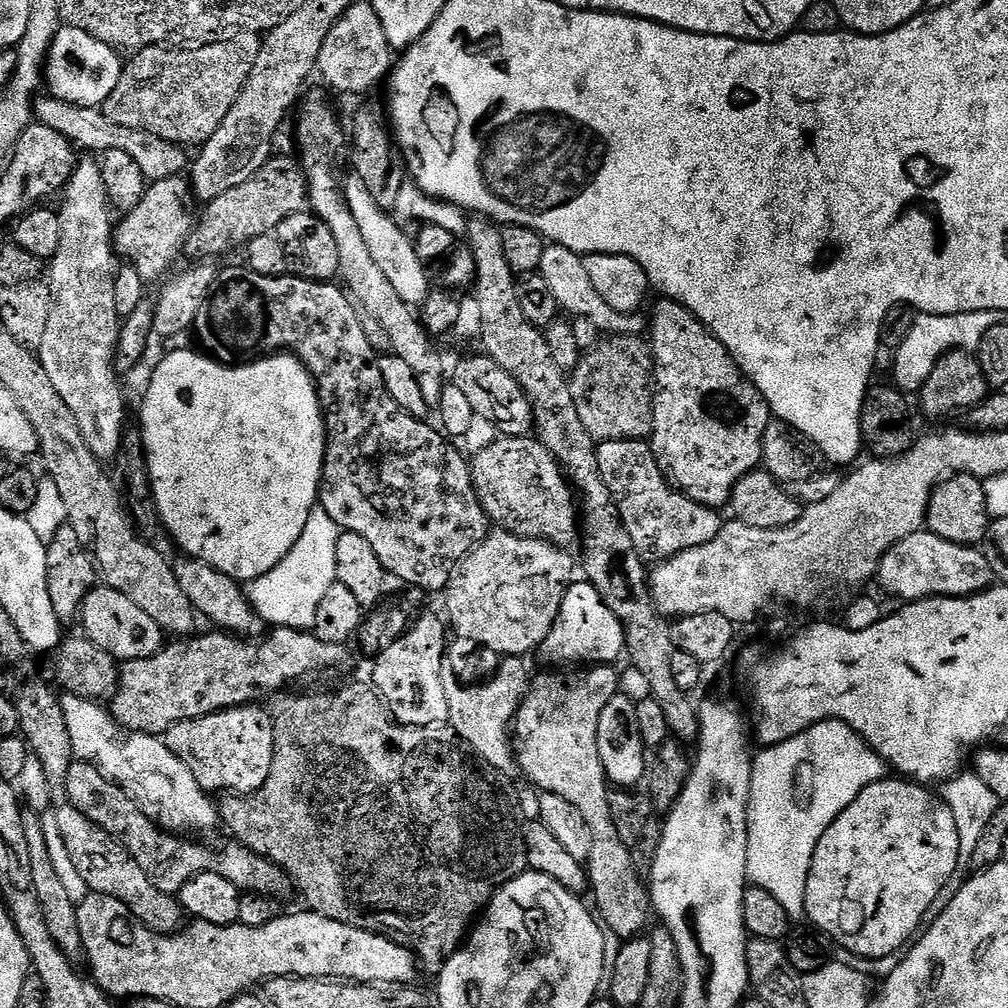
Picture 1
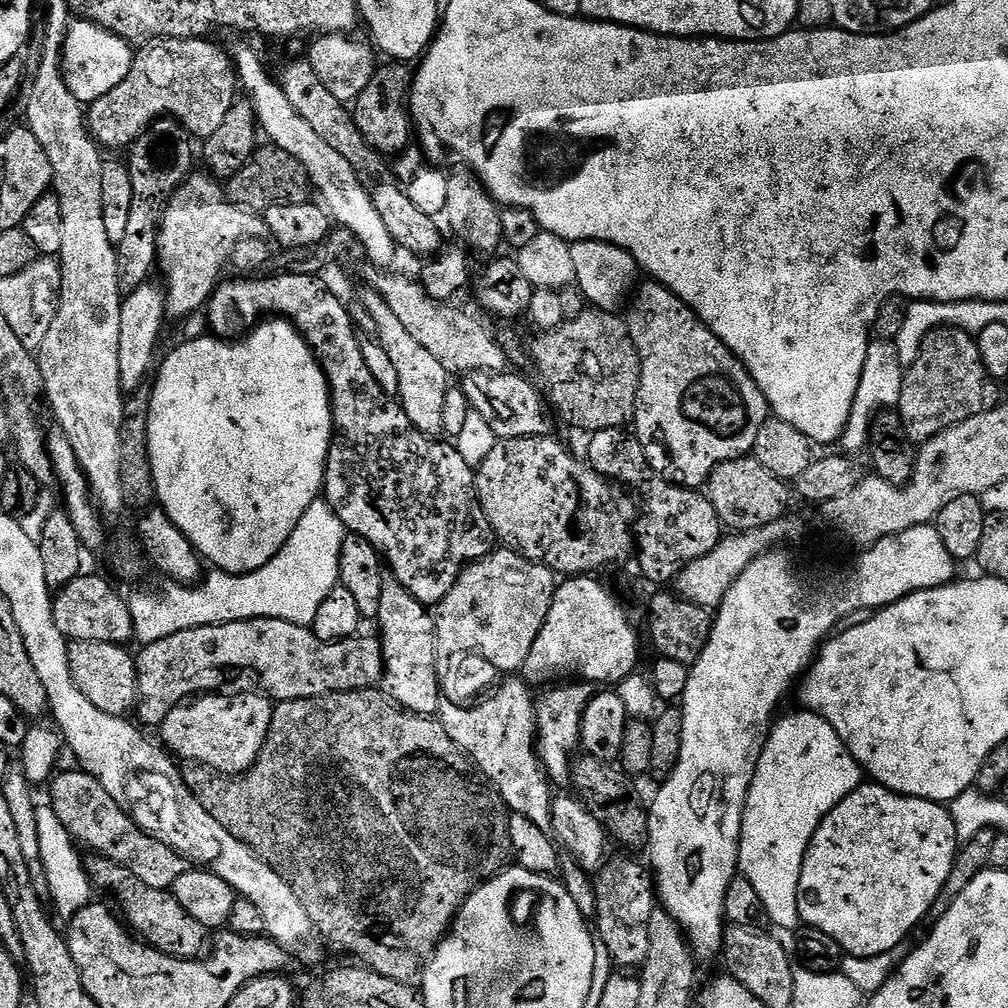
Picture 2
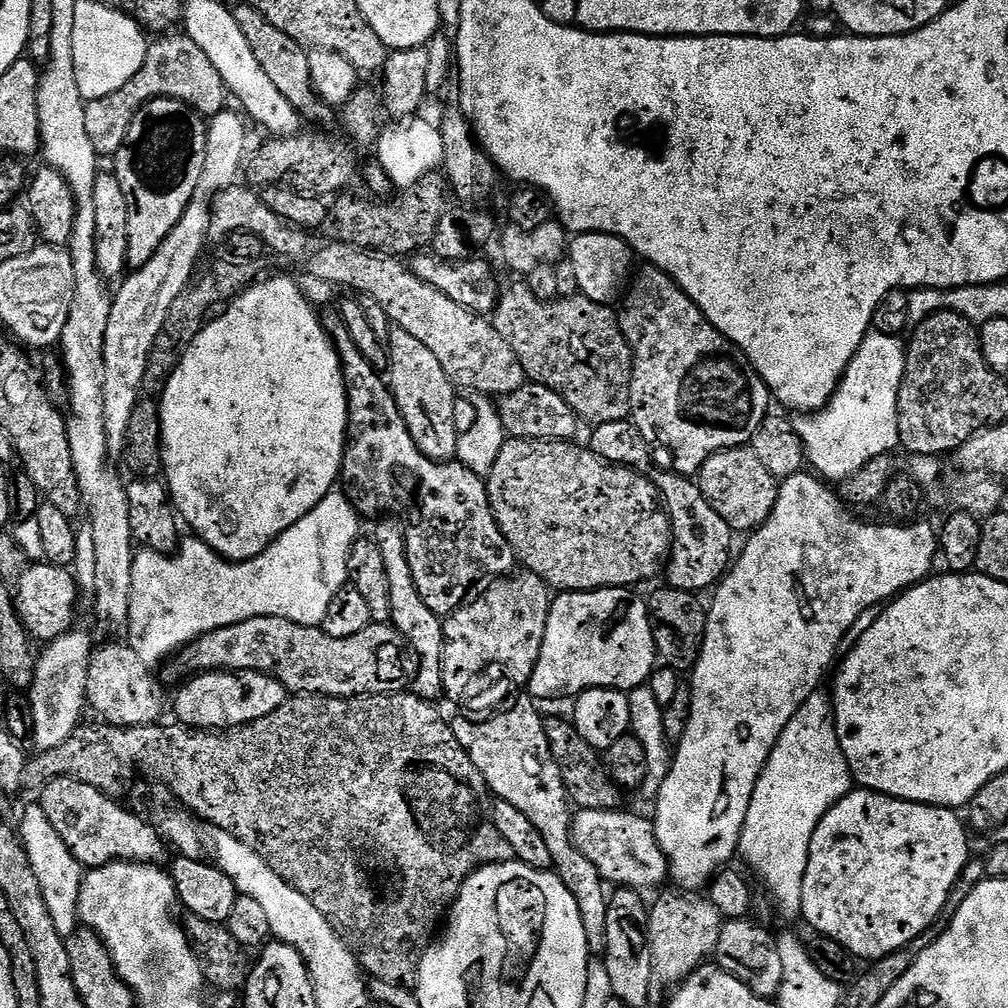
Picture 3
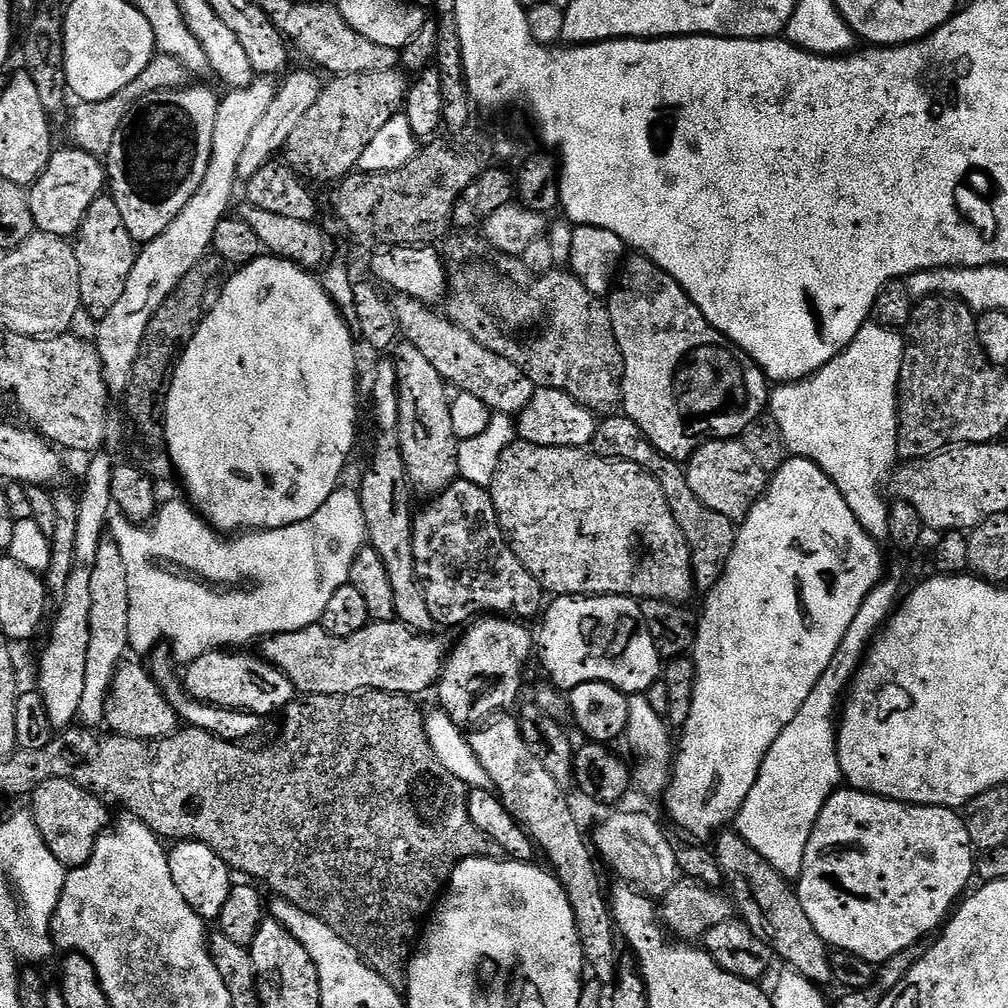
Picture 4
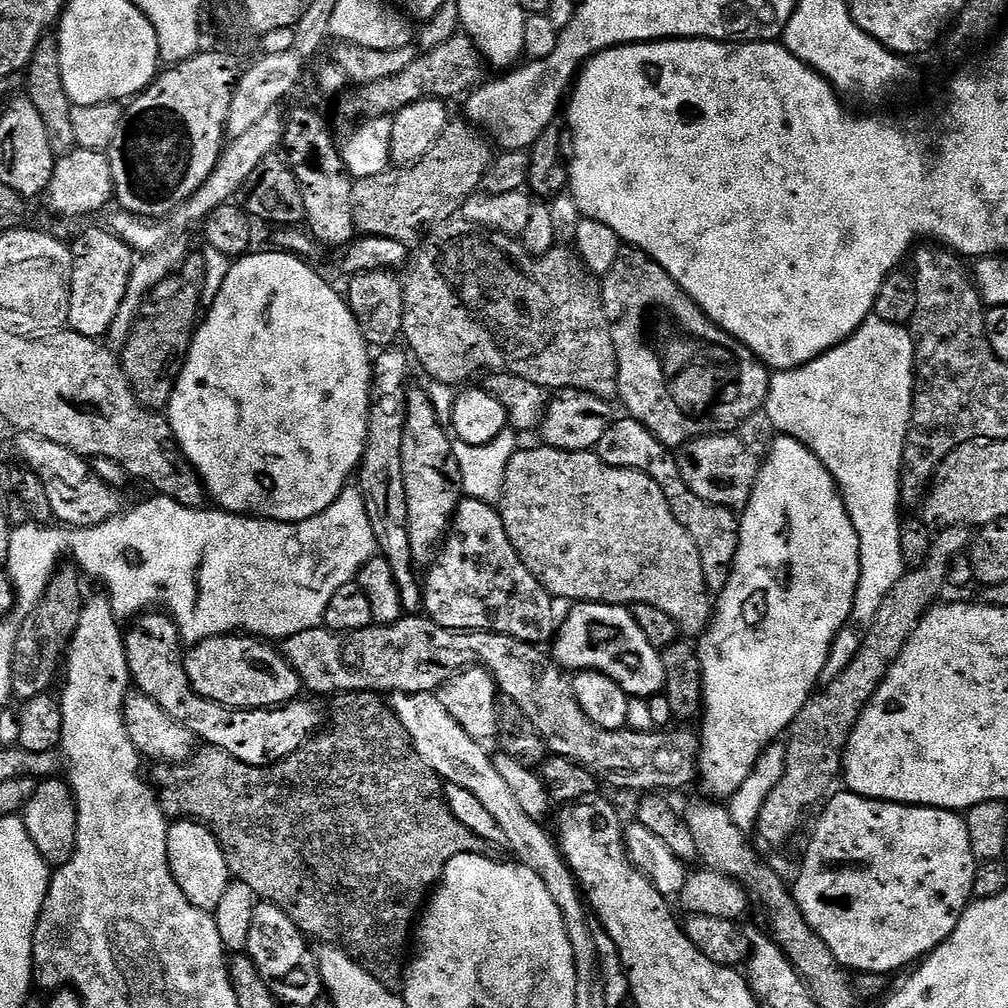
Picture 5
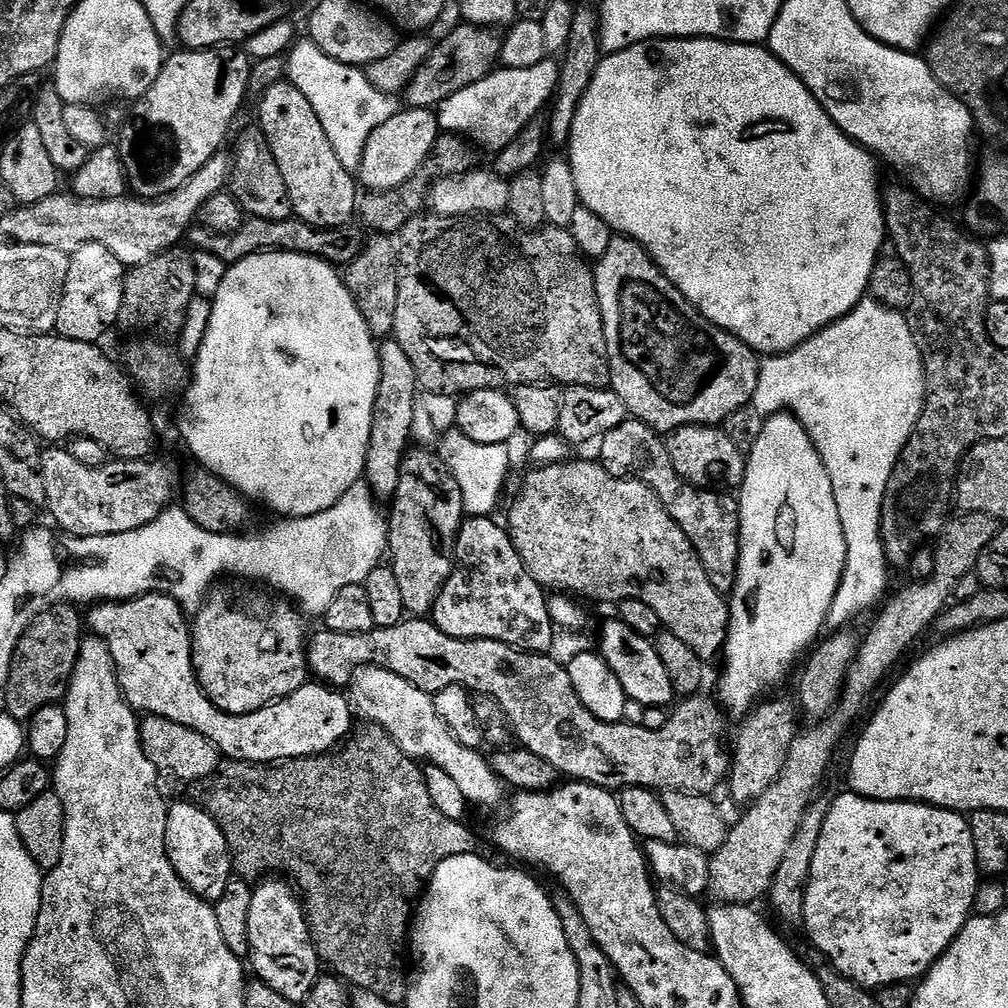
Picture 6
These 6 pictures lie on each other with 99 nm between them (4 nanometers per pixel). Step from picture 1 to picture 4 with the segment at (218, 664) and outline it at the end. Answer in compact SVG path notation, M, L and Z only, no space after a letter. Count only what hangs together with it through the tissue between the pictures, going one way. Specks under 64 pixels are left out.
M391 620L390 622L370 622L362 630L358 630L358 634L350 634L350 638L338 638L334 634L330 634L324 628L313 626L303 628L302 630L294 630L293 632L283 632L282 634L274 634L273 636L265 636L262 640L264 644L263 659L272 664L278 670L282 670L282 674L286 674L286 678L290 678L290 682L296 688L297 693L305 696L355 696L357 692L391 692L409 698L419 697L419 692L424 692L428 687L435 685L440 678L440 671L444 668L446 659L446 644L439 640L436 634L421 634L413 632L412 629L400 623L399 620Z

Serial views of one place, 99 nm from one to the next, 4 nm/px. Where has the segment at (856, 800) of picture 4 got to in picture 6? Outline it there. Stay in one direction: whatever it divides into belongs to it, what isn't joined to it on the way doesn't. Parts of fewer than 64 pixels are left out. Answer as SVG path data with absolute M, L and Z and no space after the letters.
M845 790L836 801L833 799L828 805L828 817L818 838L818 850L814 854L812 873L808 879L802 928L808 931L813 946L828 959L825 961L831 967L842 973L846 979L866 989L875 990L884 988L887 984L916 982L932 969L933 964L940 959L940 955L956 941L956 935L968 923L973 915L974 894L981 882L982 873L980 867L976 865L974 854L974 838L970 834L967 819L961 813L952 812L949 808L935 808L933 804L907 800L867 800L865 796L857 796L855 792Z

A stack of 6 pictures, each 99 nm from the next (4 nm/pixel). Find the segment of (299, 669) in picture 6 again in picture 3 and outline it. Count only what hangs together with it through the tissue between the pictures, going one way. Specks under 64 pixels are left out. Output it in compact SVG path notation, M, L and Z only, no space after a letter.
M201 672L185 679L176 692L175 719L186 728L227 730L258 722L278 710L290 694L261 672Z

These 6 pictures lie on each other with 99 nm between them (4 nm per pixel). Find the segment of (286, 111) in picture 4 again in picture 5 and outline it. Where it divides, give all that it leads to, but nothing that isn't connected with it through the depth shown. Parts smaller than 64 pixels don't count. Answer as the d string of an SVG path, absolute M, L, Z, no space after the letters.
M279 111L258 118L258 122L254 122L254 126L246 130L246 134L235 137L225 147L220 153L220 161L216 163L204 185L185 204L179 204L175 212L170 213L167 218L149 218L116 210L112 216L112 224L110 223L110 231L122 238L122 242L126 242L126 246L130 246L133 253L147 254L158 251L173 239L172 232L186 227L187 224L199 225L208 217L210 210L216 210L218 206L229 203L235 197L232 195L235 192L237 195L243 189L246 178L250 178L250 174L258 168L258 162L266 156L273 155L281 147L283 138L284 116Z

